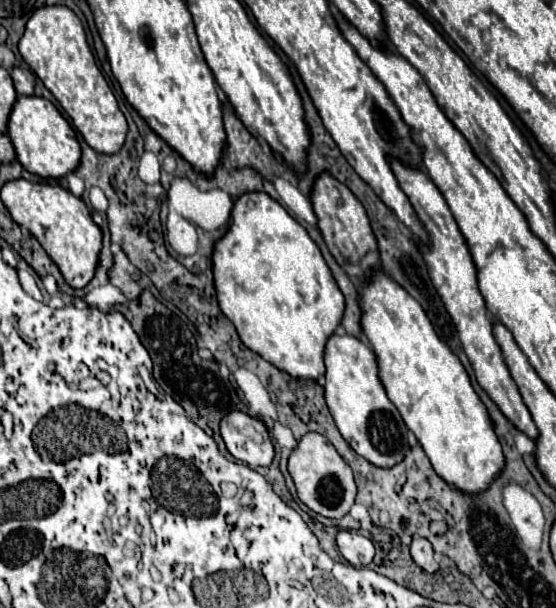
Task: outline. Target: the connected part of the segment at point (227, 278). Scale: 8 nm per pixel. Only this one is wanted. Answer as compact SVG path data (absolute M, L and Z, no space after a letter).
M249 191L233 199L227 233L217 239L213 247L213 281L219 309L231 323L235 323L241 341L251 351L297 379L317 379L325 373L323 347L343 317L343 295L335 279L331 279L331 271L305 227L301 227L267 193Z

